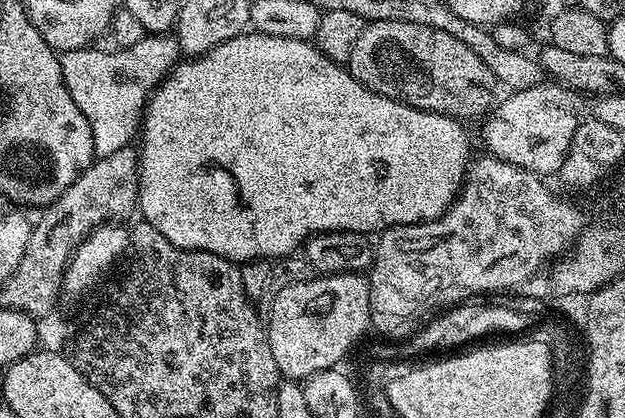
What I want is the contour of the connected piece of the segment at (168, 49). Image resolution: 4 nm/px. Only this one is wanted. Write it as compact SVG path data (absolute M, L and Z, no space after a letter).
M172 34L152 35L133 47L96 51L88 45L61 55L65 87L75 105L87 117L93 134L93 150L98 156L110 155L128 146L133 130L138 130L149 96L165 82L179 59L179 48Z

